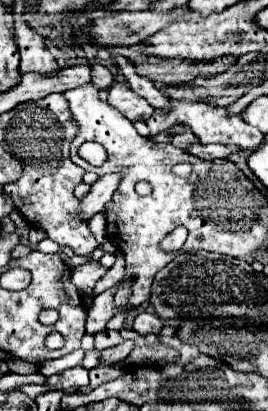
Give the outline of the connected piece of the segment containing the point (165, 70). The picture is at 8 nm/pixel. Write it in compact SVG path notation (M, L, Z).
M123 47L121 53L127 55L135 63L139 75L143 75L143 77L147 77L159 85L191 83L197 77L211 79L211 77L227 71L229 67L233 67L237 63L237 59L233 59L231 55L221 57L221 59L213 59L213 61L189 61L189 59L147 57L139 51L131 51L131 47Z

